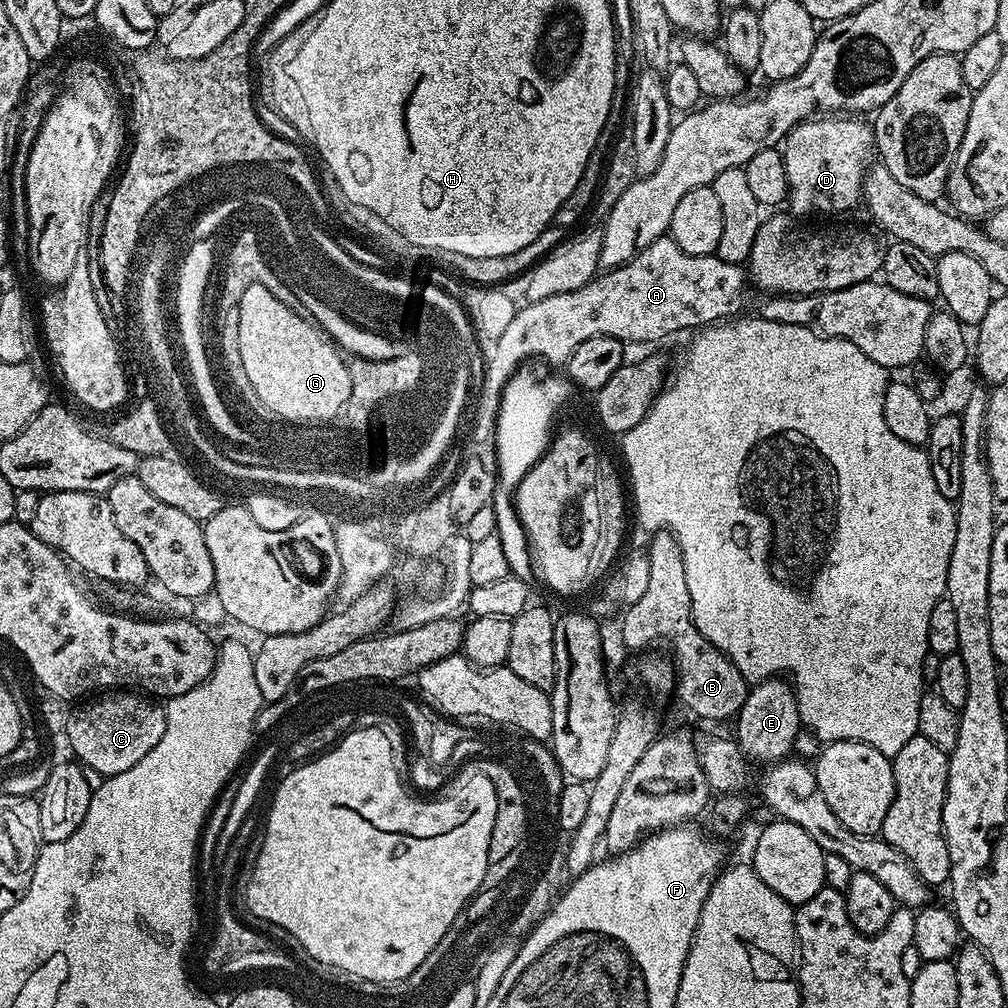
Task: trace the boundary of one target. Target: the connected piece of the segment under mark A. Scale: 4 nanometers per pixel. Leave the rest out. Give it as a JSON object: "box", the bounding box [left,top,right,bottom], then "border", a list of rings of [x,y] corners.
{"box":[500,234,750,368],"border":[[[665,234],[650,242],[650,246],[622,266],[609,268],[597,275],[577,292],[556,294],[554,298],[542,298],[542,302],[533,304],[525,303],[524,308],[516,311],[506,329],[504,344],[500,344],[500,364],[514,364],[520,368],[531,356],[541,356],[552,364],[563,365],[572,357],[574,350],[586,342],[586,338],[609,336],[625,342],[633,340],[636,344],[648,344],[651,340],[666,339],[671,332],[684,332],[687,328],[700,330],[735,317],[735,312],[744,304],[748,288],[750,284],[741,265],[722,262],[722,258],[714,254],[686,254],[686,250],[678,247],[671,235]]]}

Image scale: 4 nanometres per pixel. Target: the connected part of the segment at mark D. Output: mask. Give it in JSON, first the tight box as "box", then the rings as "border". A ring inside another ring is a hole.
{"box":[782,114,876,217],"border":[[[844,114],[809,118],[784,137],[782,155],[788,179],[786,204],[793,208],[791,211],[797,217],[808,216],[811,212],[848,212],[861,207],[864,176],[876,152],[873,125],[864,120],[867,119],[849,118]]]}

